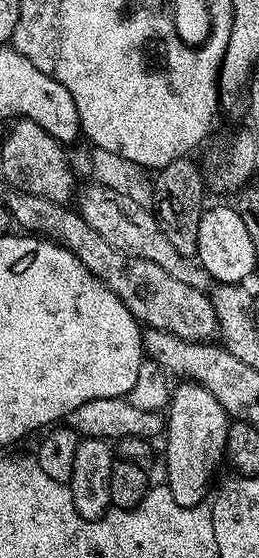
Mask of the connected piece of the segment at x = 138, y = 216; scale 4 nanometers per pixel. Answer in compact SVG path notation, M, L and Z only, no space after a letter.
M95 184L81 189L78 194L80 206L78 213L106 244L118 248L123 254L129 254L142 260L150 260L150 264L158 264L165 272L170 272L174 280L182 280L182 284L190 284L190 288L207 291L213 285L212 277L204 271L199 261L182 256L174 249L174 244L166 240L166 232L162 232L160 221L149 207L139 206L129 197L120 196L117 192L107 190Z

